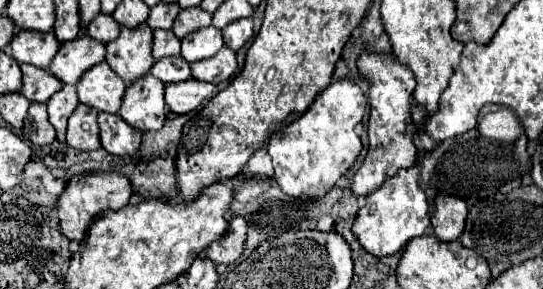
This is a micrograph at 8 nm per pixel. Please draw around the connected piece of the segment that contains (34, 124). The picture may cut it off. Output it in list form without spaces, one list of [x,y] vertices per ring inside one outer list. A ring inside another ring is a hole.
[[[40,102],[30,104],[22,132],[24,132],[24,138],[36,146],[46,146],[56,138],[54,126],[50,124],[46,114],[46,104],[40,104]]]

